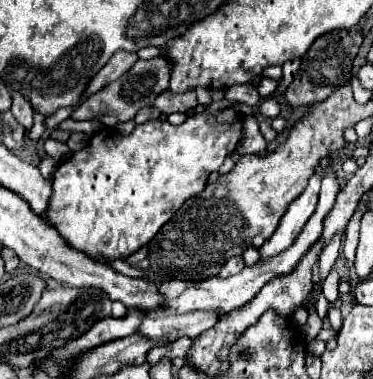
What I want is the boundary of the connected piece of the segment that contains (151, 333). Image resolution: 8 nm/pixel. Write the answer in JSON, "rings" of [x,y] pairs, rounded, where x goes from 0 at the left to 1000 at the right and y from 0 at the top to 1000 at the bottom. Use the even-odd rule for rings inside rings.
{"rings":[[[582,815],[507,821],[496,831],[453,831],[453,836],[416,836],[416,842],[383,836],[367,879],[394,894],[448,894],[448,900],[469,900],[480,889],[523,894],[544,873],[566,868],[587,836],[592,821]]]}

